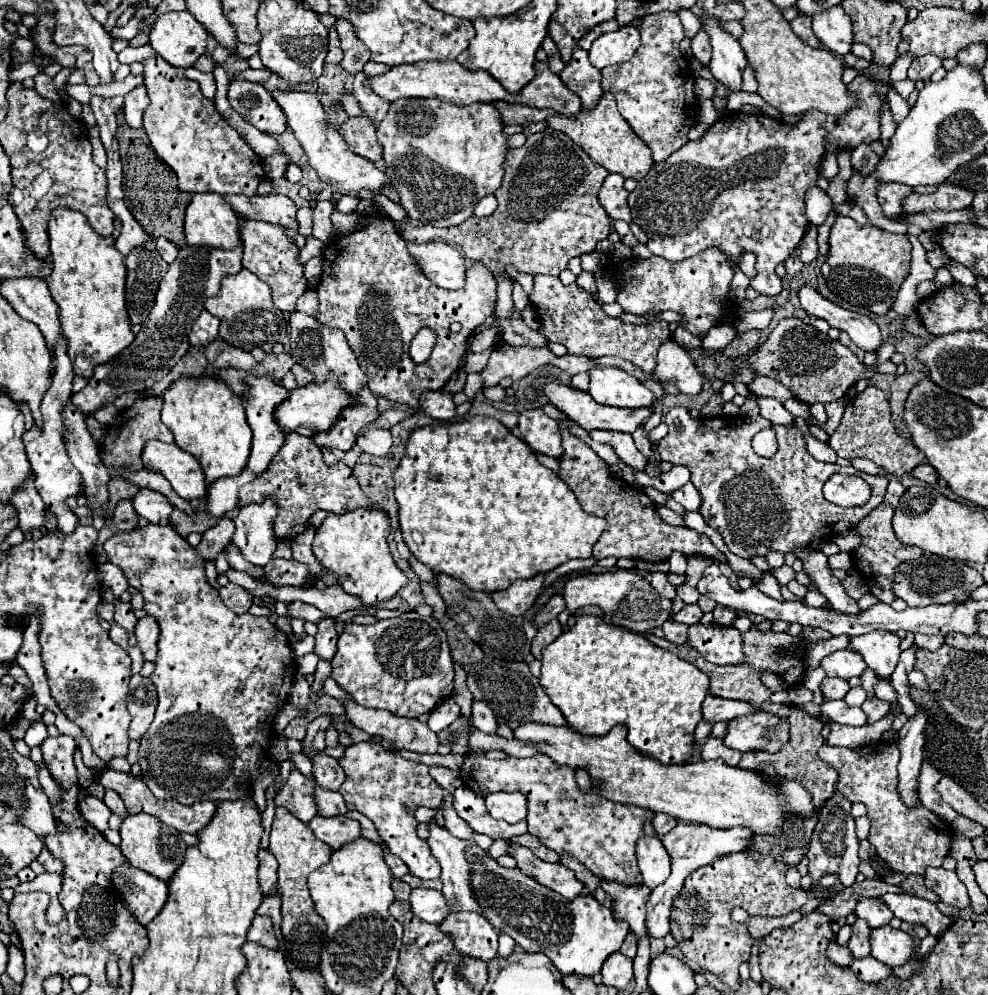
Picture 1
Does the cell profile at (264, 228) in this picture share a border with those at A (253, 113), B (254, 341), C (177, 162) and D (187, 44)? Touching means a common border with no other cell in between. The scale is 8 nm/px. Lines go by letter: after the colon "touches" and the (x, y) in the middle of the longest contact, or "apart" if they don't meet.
A: apart
B: touches (266, 284)
C: apart
D: apart

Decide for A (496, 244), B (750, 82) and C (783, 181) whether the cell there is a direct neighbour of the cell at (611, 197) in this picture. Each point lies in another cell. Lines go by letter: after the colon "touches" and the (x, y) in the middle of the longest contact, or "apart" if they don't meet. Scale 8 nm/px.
A: touches (600, 203)
B: apart
C: touches (629, 208)

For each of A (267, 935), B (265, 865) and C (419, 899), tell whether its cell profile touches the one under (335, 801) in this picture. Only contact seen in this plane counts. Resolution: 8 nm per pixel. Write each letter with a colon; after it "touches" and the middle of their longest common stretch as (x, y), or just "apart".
A: apart
B: apart
C: apart

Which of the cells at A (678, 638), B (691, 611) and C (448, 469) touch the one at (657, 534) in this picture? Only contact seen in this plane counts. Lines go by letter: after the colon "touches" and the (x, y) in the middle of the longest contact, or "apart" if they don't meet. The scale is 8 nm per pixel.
A: apart
B: apart
C: touches (585, 510)

